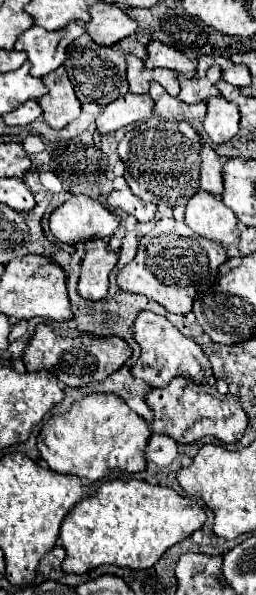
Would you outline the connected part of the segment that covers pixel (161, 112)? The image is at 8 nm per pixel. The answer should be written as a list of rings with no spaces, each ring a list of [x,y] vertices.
[[[158,82],[150,84],[150,96],[154,100],[154,112],[166,120],[200,118],[200,121],[203,121],[205,118],[206,104],[184,104],[182,100],[170,96]]]

